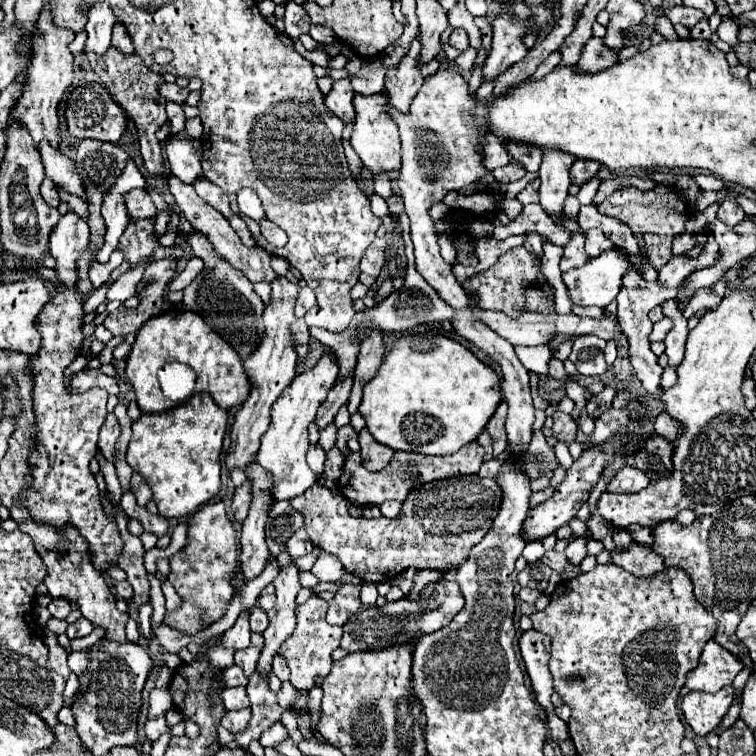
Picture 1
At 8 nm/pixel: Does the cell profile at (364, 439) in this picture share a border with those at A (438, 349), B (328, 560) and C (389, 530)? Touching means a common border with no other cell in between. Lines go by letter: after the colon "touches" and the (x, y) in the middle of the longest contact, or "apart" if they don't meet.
A: touches (377, 441)
B: apart
C: apart

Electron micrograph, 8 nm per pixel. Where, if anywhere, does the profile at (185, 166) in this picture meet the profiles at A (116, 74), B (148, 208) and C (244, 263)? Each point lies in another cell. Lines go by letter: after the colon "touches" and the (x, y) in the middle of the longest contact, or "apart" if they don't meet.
A: touches (165, 159)
B: apart
C: touches (180, 179)

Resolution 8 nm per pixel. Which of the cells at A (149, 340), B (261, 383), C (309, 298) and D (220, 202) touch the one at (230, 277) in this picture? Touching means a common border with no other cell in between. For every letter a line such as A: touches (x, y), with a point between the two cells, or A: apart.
A: touches (217, 333)
B: touches (263, 333)
C: apart
D: apart

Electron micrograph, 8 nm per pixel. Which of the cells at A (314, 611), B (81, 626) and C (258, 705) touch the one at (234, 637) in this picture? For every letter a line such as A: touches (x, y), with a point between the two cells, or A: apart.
A: apart
B: apart
C: apart

